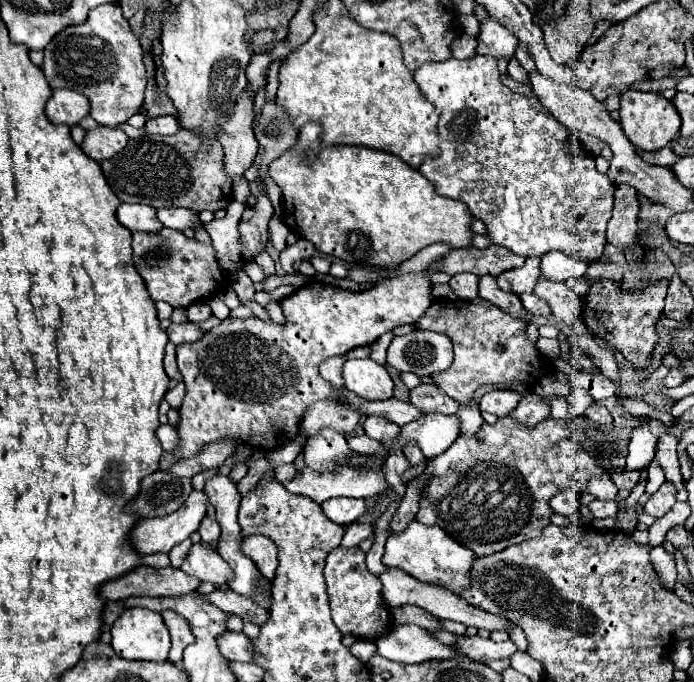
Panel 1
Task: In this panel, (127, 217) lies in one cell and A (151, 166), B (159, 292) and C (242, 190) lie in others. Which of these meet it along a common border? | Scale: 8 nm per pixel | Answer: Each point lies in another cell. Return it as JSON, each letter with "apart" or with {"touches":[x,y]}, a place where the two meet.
{"A":{"touches":[139,203]},"B":{"touches":[148,231]},"C":"apart"}

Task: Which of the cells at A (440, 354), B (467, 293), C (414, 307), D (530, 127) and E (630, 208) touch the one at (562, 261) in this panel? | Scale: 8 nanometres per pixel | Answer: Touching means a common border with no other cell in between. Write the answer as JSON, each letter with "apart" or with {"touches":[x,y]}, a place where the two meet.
{"A":"apart","B":"apart","C":"apart","D":{"touches":[567,252]},"E":"apart"}

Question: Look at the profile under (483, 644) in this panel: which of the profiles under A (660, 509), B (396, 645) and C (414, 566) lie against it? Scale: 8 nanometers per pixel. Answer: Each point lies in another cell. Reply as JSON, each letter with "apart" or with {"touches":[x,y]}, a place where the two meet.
{"A":"apart","B":{"touches":[456,651]},"C":"apart"}

